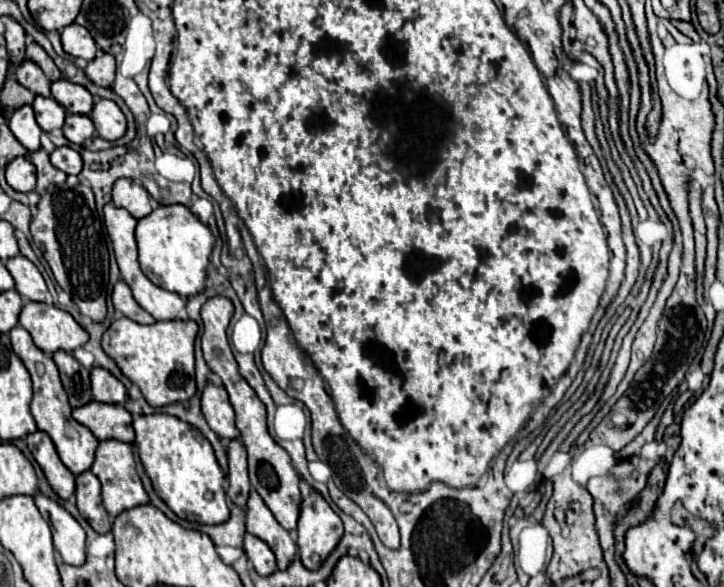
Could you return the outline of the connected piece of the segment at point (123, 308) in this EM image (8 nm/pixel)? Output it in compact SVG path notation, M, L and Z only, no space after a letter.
M119 281L115 285L115 291L113 291L113 307L117 311L121 311L125 317L129 317L129 319L133 319L137 323L145 323L145 325L155 323L155 319L135 303L135 299L131 295L131 289L123 281Z

